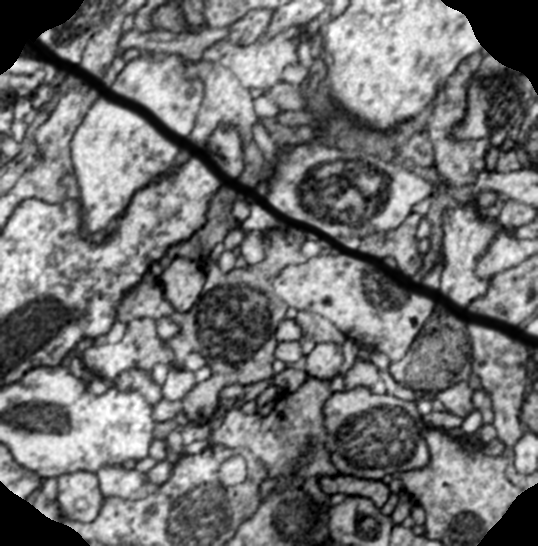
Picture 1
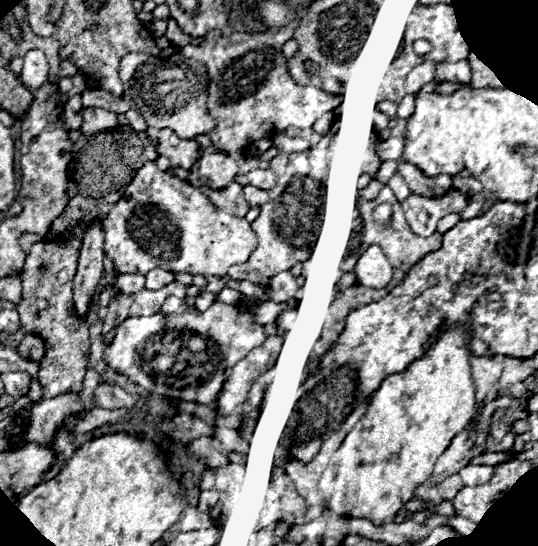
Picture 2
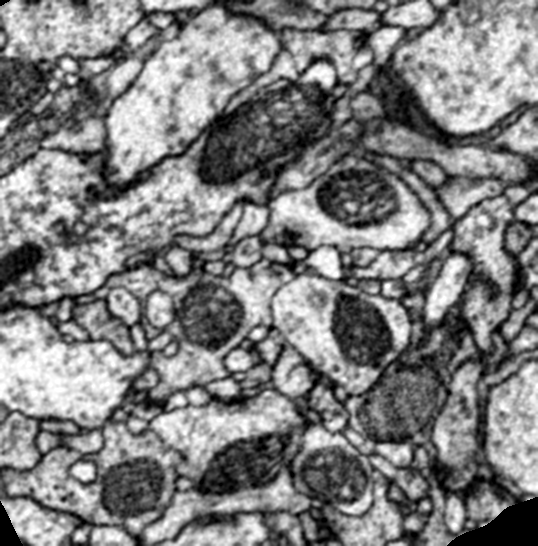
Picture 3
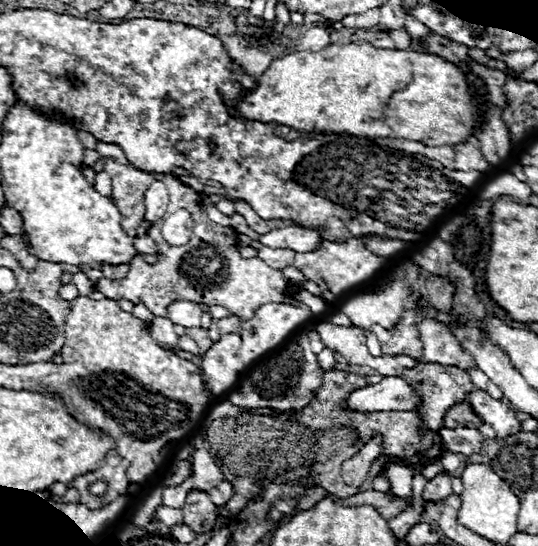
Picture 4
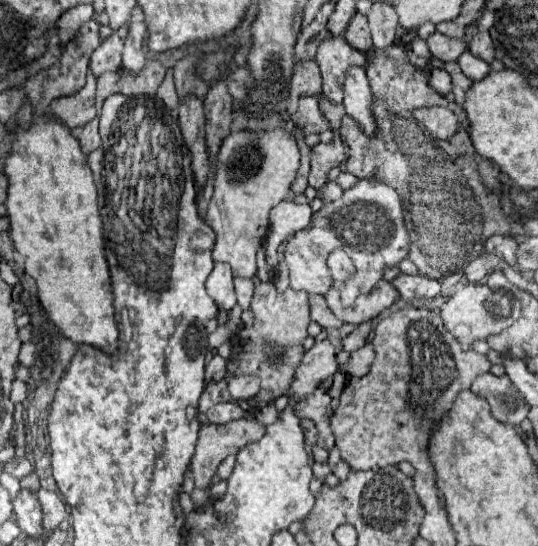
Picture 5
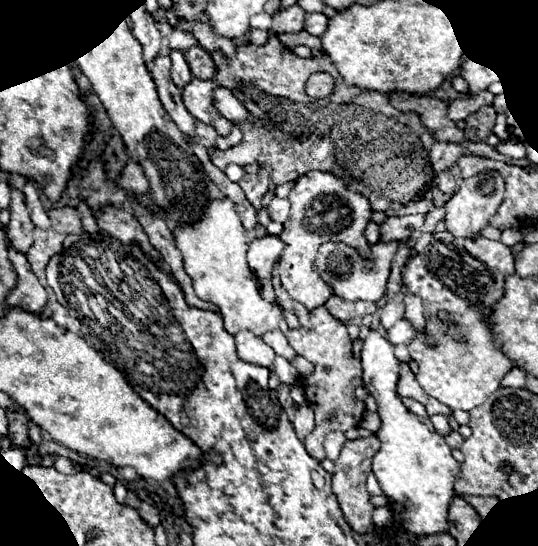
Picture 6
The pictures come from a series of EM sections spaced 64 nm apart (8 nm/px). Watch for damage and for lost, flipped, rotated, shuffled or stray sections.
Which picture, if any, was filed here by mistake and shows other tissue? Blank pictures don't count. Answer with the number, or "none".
none

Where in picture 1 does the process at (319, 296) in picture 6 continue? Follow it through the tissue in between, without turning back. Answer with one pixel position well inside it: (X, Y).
(384, 302)

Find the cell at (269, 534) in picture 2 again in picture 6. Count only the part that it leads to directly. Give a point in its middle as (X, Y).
(21, 228)

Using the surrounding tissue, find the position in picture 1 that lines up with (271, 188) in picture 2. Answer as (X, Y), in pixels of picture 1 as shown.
(268, 348)

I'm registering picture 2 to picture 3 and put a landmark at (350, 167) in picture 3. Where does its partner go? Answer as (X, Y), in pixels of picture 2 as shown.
(201, 389)

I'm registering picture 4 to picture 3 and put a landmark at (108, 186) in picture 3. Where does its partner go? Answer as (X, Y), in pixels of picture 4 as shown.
(231, 106)

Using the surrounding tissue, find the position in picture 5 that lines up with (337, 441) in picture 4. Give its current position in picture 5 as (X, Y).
(420, 147)

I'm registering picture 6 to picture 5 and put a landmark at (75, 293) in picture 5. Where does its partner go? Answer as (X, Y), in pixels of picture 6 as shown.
(142, 444)

